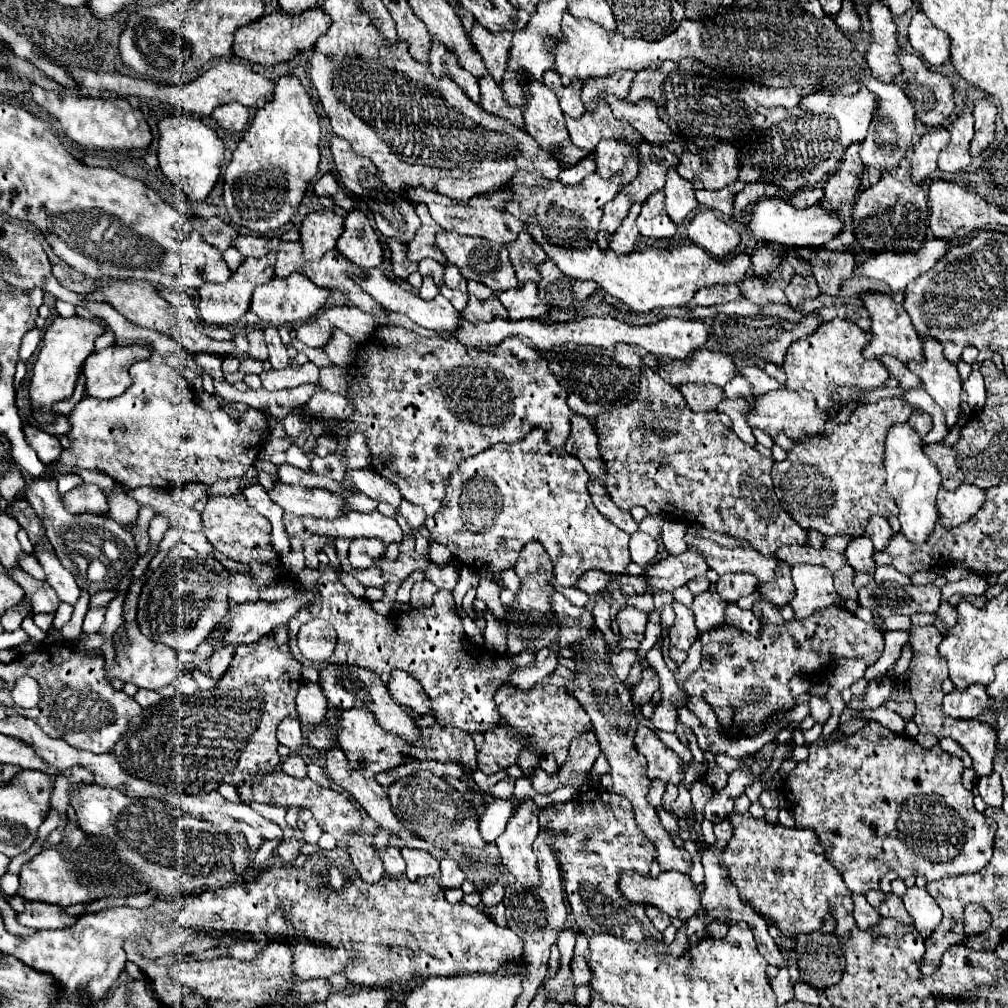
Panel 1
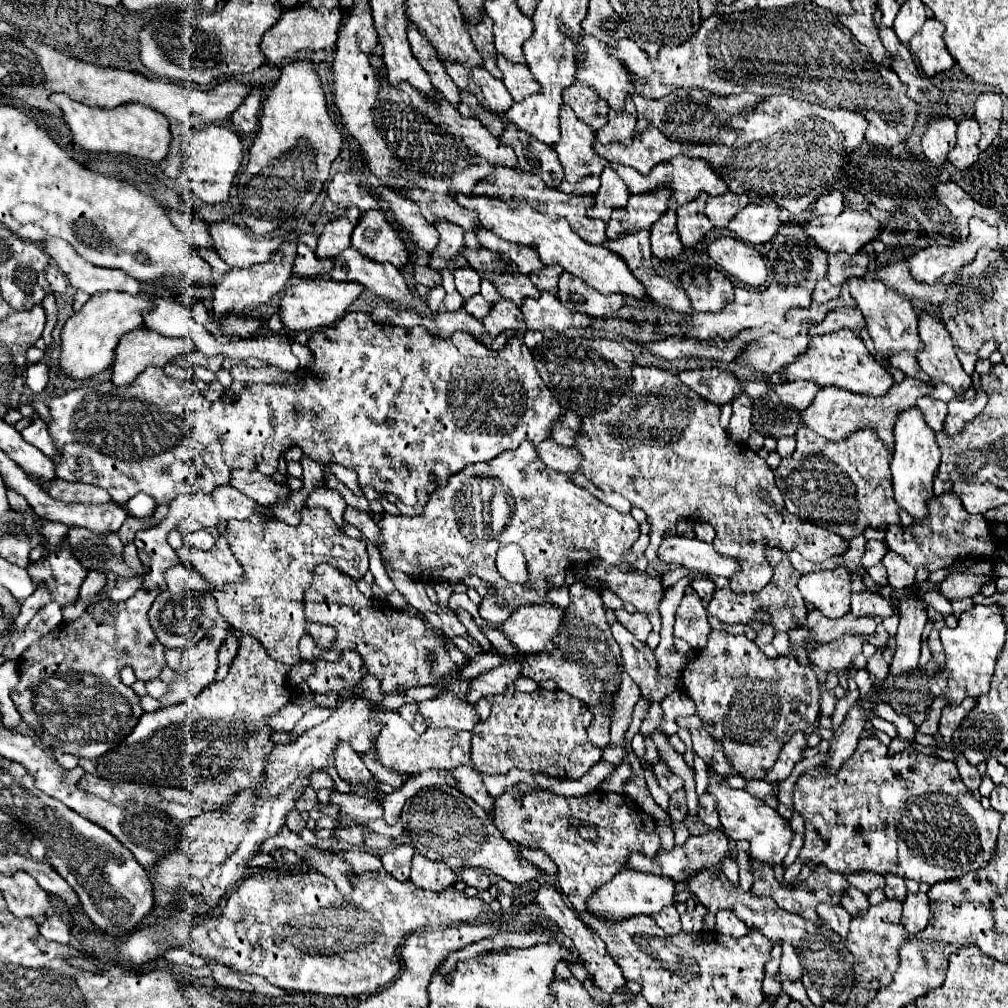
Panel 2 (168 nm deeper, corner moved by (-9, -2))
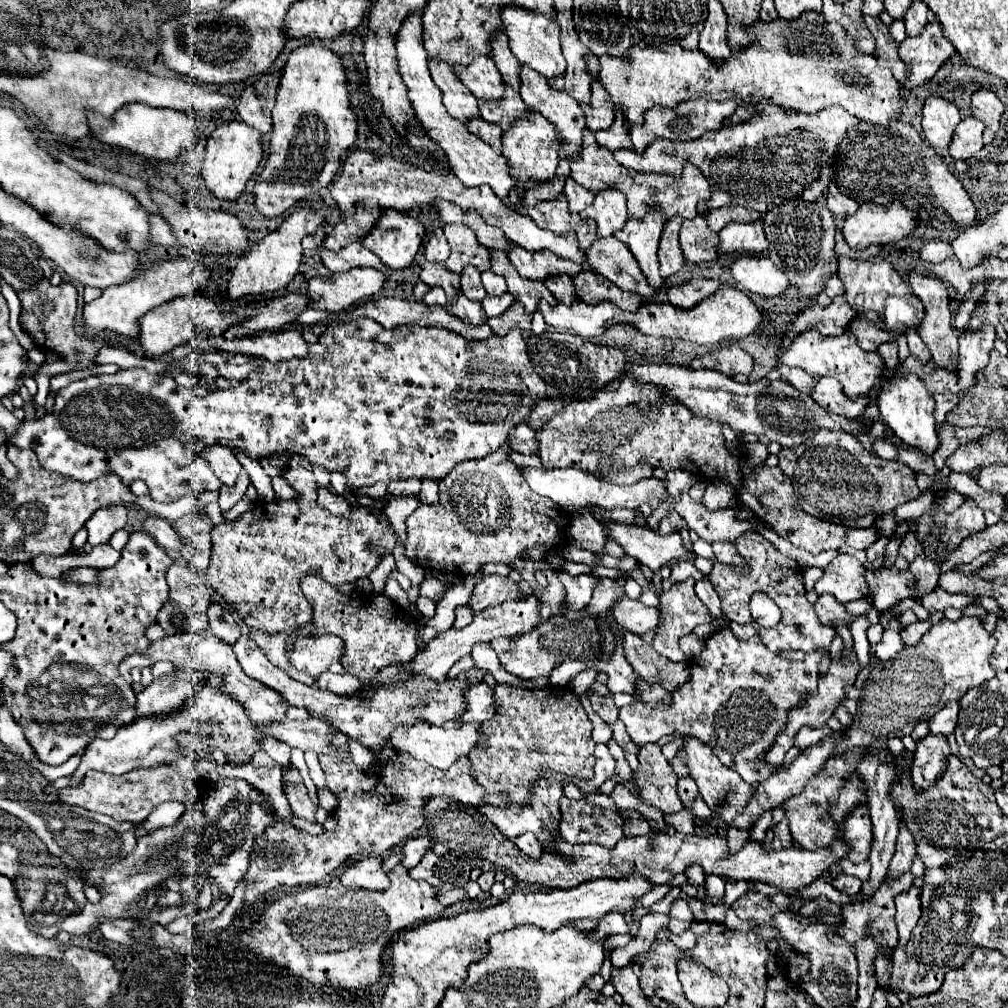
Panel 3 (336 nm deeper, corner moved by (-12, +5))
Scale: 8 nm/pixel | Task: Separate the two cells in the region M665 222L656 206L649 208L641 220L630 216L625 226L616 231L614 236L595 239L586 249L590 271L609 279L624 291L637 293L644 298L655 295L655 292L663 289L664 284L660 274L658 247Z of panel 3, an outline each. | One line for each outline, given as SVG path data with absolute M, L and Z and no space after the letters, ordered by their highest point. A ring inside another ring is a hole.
M653 206L641 220L630 216L625 226L614 233L617 240L629 248L649 286L656 292L663 289L664 284L660 274L658 247L665 222L660 210Z
M615 236L595 239L586 254L590 271L609 279L620 289L644 298L655 295L629 248Z

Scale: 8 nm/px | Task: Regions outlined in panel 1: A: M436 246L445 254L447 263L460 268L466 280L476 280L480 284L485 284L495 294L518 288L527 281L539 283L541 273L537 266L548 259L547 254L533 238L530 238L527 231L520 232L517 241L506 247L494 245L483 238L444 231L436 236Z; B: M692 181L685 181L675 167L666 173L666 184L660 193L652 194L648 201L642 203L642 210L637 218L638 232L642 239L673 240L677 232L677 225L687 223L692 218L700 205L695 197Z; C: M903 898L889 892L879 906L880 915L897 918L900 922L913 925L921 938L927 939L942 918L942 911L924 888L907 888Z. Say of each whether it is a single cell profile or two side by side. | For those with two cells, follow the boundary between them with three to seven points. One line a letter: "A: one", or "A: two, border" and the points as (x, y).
A: two, border (506, 246), (510, 264), (520, 284)
B: two, border (662, 190), (665, 197), (665, 212), (676, 225)
C: two, border (902, 898), (903, 907), (907, 911), (912, 924)

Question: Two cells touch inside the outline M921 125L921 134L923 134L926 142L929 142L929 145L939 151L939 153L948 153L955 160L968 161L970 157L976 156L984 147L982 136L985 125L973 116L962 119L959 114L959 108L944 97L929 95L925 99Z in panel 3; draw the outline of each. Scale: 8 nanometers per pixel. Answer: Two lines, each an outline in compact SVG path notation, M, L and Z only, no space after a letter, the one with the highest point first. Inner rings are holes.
M929 95L922 109L921 134L929 145L947 153L957 124L962 121L959 108L954 103L938 95Z
M970 116L962 119L957 124L953 138L948 147L948 155L955 160L966 160L976 156L984 147L982 142L985 125L975 117Z

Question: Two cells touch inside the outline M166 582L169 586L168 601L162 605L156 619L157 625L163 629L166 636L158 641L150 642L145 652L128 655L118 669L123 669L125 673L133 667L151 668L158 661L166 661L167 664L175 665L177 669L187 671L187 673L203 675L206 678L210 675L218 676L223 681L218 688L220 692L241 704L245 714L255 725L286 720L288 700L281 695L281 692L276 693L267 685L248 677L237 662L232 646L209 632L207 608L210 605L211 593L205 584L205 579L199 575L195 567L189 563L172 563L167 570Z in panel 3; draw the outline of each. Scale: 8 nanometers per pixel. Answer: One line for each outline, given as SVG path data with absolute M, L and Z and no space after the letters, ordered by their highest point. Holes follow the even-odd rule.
M172 563L167 570L166 582L169 586L168 601L162 605L162 609L157 614L157 625L163 629L166 635L209 630L207 608L210 605L211 593L205 584L205 579L199 575L195 567L189 563Z
M209 630L166 635L163 639L150 642L149 648L145 652L128 655L118 669L123 669L123 673L125 673L125 671L129 671L133 667L151 668L158 661L166 661L167 664L175 665L181 671L203 675L206 678L210 675L221 677L223 682L218 688L220 692L241 704L245 714L248 715L249 720L255 725L286 720L285 712L289 708L288 700L281 695L281 692L276 693L273 689L267 687L267 685L263 685L263 683L252 677L248 677L237 662L232 646L229 643L225 643L222 639L215 637Z

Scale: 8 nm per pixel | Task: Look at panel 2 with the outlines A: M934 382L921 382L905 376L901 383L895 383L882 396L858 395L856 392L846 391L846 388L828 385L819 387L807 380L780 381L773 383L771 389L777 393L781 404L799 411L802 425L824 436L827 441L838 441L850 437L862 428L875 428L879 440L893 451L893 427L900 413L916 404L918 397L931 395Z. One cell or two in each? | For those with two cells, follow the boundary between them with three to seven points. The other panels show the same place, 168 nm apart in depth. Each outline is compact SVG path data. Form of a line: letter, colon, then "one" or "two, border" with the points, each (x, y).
A: two, border (819, 387), (813, 400), (804, 409), (799, 411)

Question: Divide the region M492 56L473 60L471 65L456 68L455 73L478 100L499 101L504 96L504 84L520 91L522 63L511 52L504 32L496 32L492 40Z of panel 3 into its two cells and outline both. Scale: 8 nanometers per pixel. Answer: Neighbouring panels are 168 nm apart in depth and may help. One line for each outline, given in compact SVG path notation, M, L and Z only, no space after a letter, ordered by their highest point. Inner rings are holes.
M496 32L492 40L492 61L495 61L497 69L502 75L504 84L510 85L512 89L520 91L522 63L518 61L514 53L511 52L509 39L504 32Z
M490 56L473 60L471 65L460 66L455 73L461 79L462 85L478 100L499 101L504 96L502 75Z

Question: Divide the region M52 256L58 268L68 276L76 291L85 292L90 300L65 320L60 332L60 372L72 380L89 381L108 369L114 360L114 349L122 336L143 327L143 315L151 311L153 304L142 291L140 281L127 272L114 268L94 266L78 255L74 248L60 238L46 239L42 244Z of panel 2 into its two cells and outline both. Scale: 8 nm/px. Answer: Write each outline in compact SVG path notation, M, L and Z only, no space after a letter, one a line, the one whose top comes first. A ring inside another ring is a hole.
M60 238L46 239L42 246L56 261L58 268L68 276L76 291L85 292L90 297L108 291L125 292L133 296L145 295L139 280L118 269L90 264Z
M108 291L90 300L65 320L60 332L60 372L72 380L89 381L108 369L114 360L114 349L122 336L143 327L143 315L153 304L148 295L133 296L125 292Z

